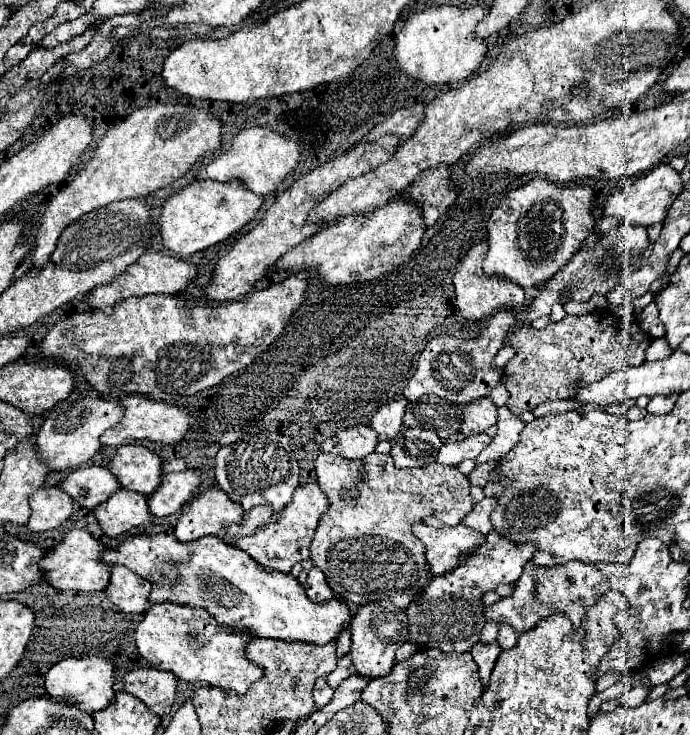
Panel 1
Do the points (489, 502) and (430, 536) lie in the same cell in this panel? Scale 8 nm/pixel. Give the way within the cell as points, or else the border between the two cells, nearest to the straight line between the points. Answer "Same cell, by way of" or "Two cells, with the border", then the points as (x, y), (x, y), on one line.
Two cells, with the border (461, 524), (464, 524), (466, 527), (471, 527), (476, 531), (479, 531), (479, 534), (487, 536)

